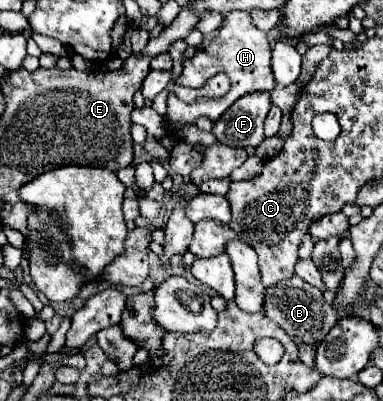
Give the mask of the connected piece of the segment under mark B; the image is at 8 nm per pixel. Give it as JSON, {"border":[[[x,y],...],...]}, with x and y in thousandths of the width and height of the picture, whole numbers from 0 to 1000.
{"border":[[[773,683],[762,693],[752,693],[747,703],[726,703],[705,718],[695,718],[695,743],[689,743],[684,778],[689,778],[695,793],[705,793],[736,823],[747,823],[747,833],[773,853],[773,863],[783,873],[783,898],[809,918],[820,918],[820,878],[825,878],[830,853],[883,803],[883,783],[846,748],[841,728],[830,718],[809,713],[804,703],[794,703],[789,693],[778,693]]]}

